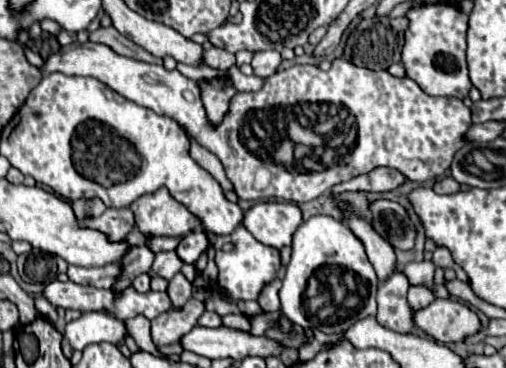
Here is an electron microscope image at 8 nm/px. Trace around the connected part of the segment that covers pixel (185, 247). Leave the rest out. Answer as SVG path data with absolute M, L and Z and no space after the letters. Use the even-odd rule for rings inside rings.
M199 228L199 230L193 230L193 232L189 232L187 236L183 236L175 252L179 254L179 258L181 258L183 262L193 264L193 262L197 262L197 258L207 250L207 246L209 246L209 240L207 240L205 232Z

